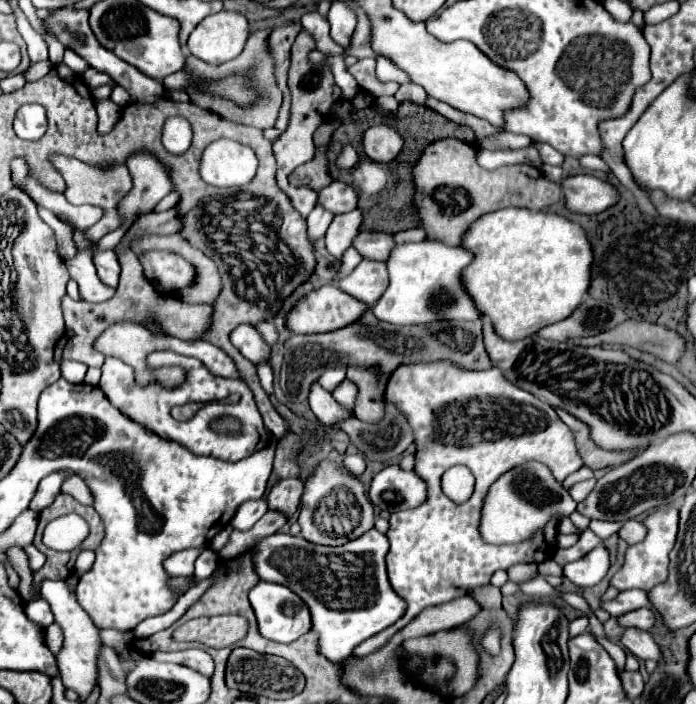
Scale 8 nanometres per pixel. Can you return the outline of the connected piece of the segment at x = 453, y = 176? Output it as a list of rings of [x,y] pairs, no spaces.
[[[445,138],[425,148],[419,162],[413,166],[415,176],[415,206],[421,218],[421,226],[429,238],[445,244],[459,246],[467,228],[483,214],[495,212],[507,206],[519,206],[529,210],[543,210],[561,198],[559,184],[545,178],[537,168],[517,166],[501,170],[483,170],[475,160],[475,146],[457,138]]]

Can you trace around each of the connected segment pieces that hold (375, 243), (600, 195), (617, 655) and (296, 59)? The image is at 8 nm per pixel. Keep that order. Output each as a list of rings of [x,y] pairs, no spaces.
[[[361,232],[361,236],[353,242],[355,248],[359,248],[361,256],[371,260],[387,260],[391,254],[391,248],[395,248],[393,234],[385,232]]]
[[[569,176],[563,180],[567,208],[579,214],[595,214],[609,208],[619,198],[617,188],[595,176]]]
[[[599,636],[599,644],[613,656],[613,660],[617,662],[617,670],[621,672],[623,668],[625,668],[625,650],[621,648],[621,646],[617,646],[617,644],[613,644],[609,638],[605,638],[605,636]]]
[[[301,32],[293,44],[291,50],[291,70],[289,70],[289,88],[291,88],[291,122],[289,128],[273,142],[273,154],[277,158],[277,184],[281,186],[281,190],[287,192],[287,196],[291,198],[293,206],[299,210],[299,214],[303,218],[309,216],[309,212],[315,208],[317,204],[317,192],[307,188],[307,186],[291,186],[287,182],[287,176],[299,166],[311,160],[311,134],[319,128],[319,124],[323,124],[325,120],[329,120],[329,110],[335,102],[339,102],[341,96],[341,88],[335,84],[331,68],[311,68],[309,62],[309,52],[315,50],[315,40],[311,40],[309,32]]]

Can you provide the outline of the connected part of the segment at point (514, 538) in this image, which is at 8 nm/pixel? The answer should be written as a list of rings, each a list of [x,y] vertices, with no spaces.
[[[527,462],[509,472],[505,472],[489,490],[483,518],[481,518],[481,534],[483,540],[491,544],[517,544],[533,536],[539,528],[543,528],[549,518],[565,518],[575,510],[575,500],[571,500],[569,492],[559,484],[541,462]]]

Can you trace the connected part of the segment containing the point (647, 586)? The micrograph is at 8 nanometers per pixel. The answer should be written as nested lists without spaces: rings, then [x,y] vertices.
[[[665,506],[659,508],[651,514],[645,516],[643,520],[645,528],[647,528],[647,536],[643,542],[633,544],[627,548],[625,552],[625,564],[621,566],[621,570],[611,578],[611,586],[619,588],[619,590],[631,590],[631,588],[641,588],[645,592],[649,592],[653,586],[661,584],[667,580],[667,564],[669,564],[669,552],[675,544],[675,536],[677,536],[677,524],[679,524],[679,506]]]

